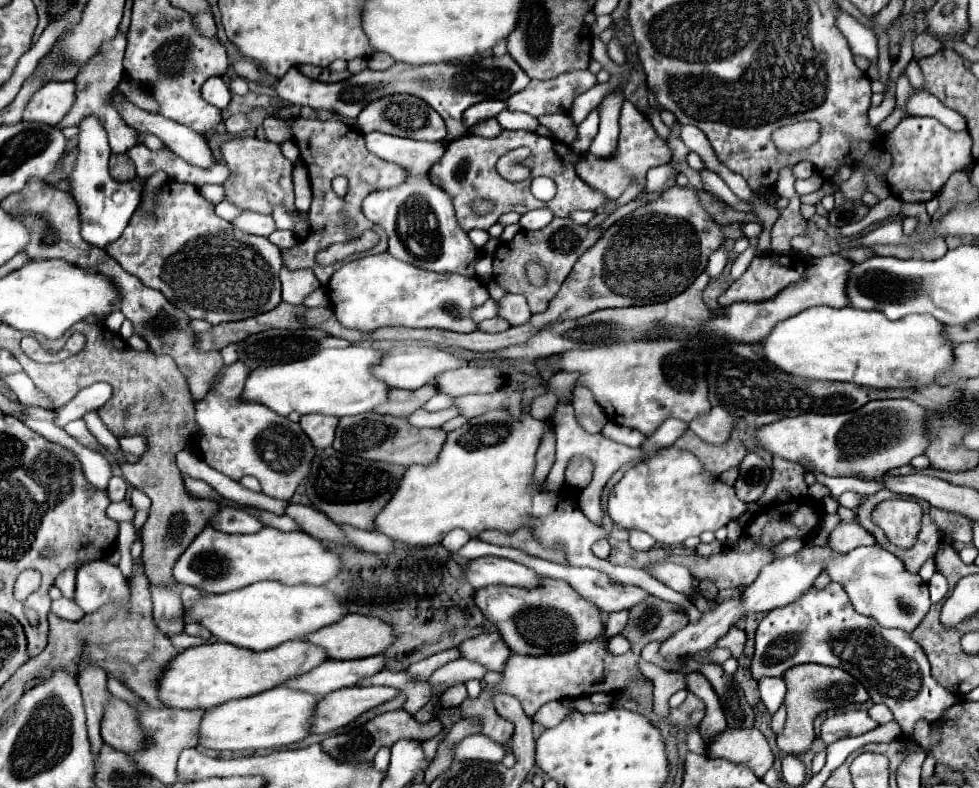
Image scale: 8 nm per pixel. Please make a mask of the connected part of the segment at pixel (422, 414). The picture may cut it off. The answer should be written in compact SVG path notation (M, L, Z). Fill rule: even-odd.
M420 408L408 420L410 420L410 424L414 424L418 428L438 428L444 422L456 418L458 414L460 414L458 408L446 408L446 410L440 410L440 412L428 412L428 410Z

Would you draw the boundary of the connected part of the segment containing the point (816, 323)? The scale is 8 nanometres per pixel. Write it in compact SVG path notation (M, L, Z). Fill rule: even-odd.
M816 306L776 324L774 330L764 338L762 348L764 360L768 360L768 364L776 364L776 368L792 376L852 382L872 388L916 388L934 384L934 376L952 364L952 346L946 346L946 340L940 334L942 322L924 314L912 314L892 322L874 310L856 310L850 306L836 310L830 306Z

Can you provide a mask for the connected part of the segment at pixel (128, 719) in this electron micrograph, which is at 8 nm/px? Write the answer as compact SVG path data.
M116 696L108 700L104 708L100 734L102 734L104 744L126 754L134 752L144 742L144 734L136 724L136 712L124 700Z

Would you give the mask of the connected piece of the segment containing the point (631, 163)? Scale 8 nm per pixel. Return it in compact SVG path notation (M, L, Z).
M624 102L622 106L622 116L619 118L620 134L618 138L618 148L616 156L610 156L608 160L600 160L598 156L584 154L576 162L576 174L596 192L602 192L608 200L618 200L622 192L636 180L640 184L640 194L646 194L646 172L654 166L668 164L672 160L672 150L666 140L662 140L652 124L646 120L646 116L636 110L632 102Z

